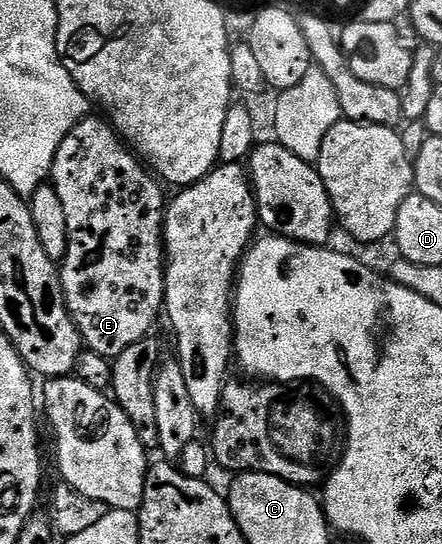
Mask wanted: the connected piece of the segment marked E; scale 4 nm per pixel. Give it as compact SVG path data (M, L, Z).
M82 118L73 128L73 132L69 132L65 140L61 140L61 148L57 148L49 182L55 187L57 196L65 207L67 254L61 263L59 279L63 285L67 310L75 319L75 327L79 329L79 336L83 339L86 349L113 360L121 352L125 352L125 348L148 337L155 321L164 313L165 197L163 198L162 190L164 187L152 177L148 167L128 149L111 122L100 118Z

